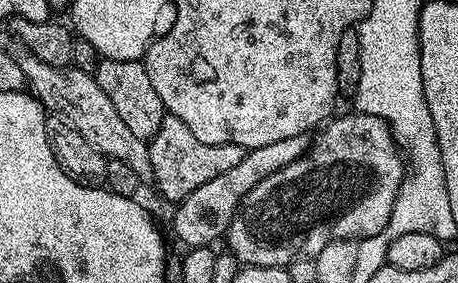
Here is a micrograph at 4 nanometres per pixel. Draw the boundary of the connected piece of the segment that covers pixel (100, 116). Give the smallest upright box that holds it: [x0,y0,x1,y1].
[18,51,152,182]

